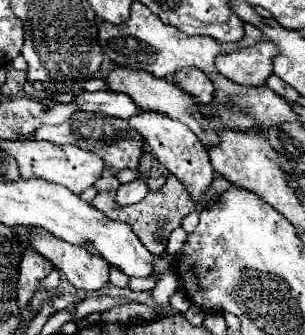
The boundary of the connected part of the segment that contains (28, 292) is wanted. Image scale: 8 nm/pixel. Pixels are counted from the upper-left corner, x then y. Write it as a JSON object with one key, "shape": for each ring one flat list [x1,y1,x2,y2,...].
{"shape":[[26,248,24,260,20,262,20,276,18,276,18,306,28,308,30,300,38,288,38,284,52,272,52,264,44,260,38,252,32,252,32,248]]}

